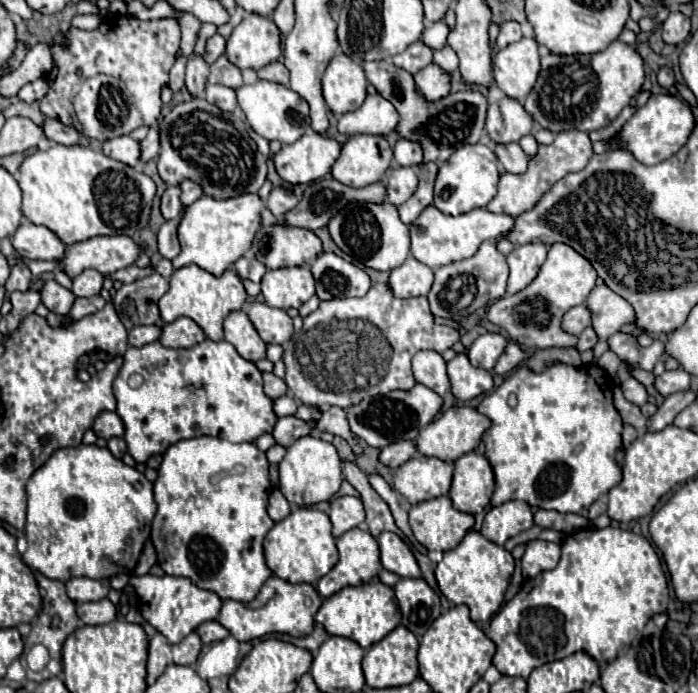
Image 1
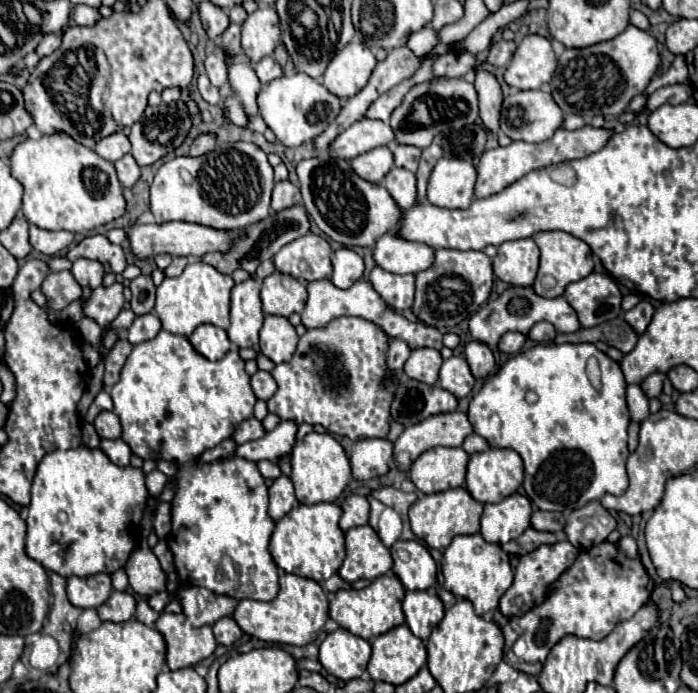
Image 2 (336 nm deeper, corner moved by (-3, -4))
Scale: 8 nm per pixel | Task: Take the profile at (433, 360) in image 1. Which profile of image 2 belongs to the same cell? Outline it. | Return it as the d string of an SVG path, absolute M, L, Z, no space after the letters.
M423 347L423 349L413 349L411 351L403 369L411 379L435 385L437 379L439 379L441 363L443 363L443 359L441 359L441 353L437 349Z

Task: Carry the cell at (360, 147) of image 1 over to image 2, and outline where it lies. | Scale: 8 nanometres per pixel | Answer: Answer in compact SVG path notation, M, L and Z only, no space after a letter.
M375 147L351 161L355 173L367 181L379 183L393 167L393 153L387 147Z

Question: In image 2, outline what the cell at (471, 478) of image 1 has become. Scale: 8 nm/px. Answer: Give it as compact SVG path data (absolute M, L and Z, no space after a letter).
M513 449L473 453L467 465L467 491L479 503L499 503L523 483L523 459Z

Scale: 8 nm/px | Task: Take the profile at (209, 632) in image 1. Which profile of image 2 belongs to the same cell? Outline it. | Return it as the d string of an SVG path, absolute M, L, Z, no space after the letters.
M223 617L219 619L215 625L213 625L213 633L215 633L215 639L217 643L221 645L233 645L241 635L241 627L235 623L233 617Z

